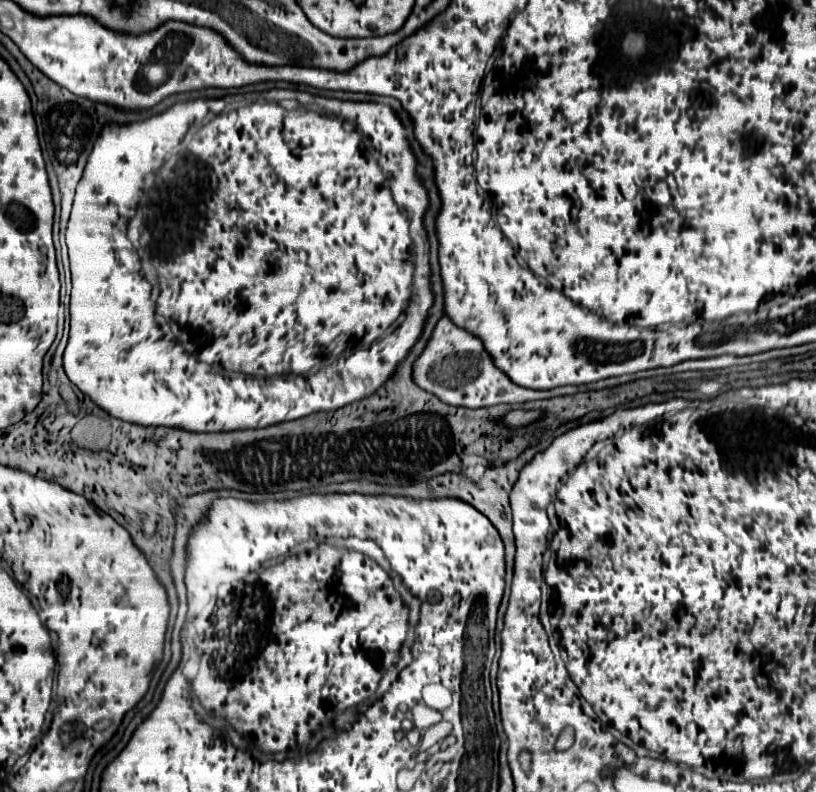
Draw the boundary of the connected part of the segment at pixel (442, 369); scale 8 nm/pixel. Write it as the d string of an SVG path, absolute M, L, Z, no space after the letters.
M441 316L439 322L435 324L423 354L413 364L411 378L421 390L437 396L441 402L451 404L451 406L463 406L463 408L483 408L483 406L495 406L495 404L523 404L529 400L541 400L541 398L553 398L553 396L579 392L577 386L565 386L565 388L555 388L555 390L527 390L513 384L503 372L499 372L493 366L481 340L465 332L463 328L453 326L447 316Z

